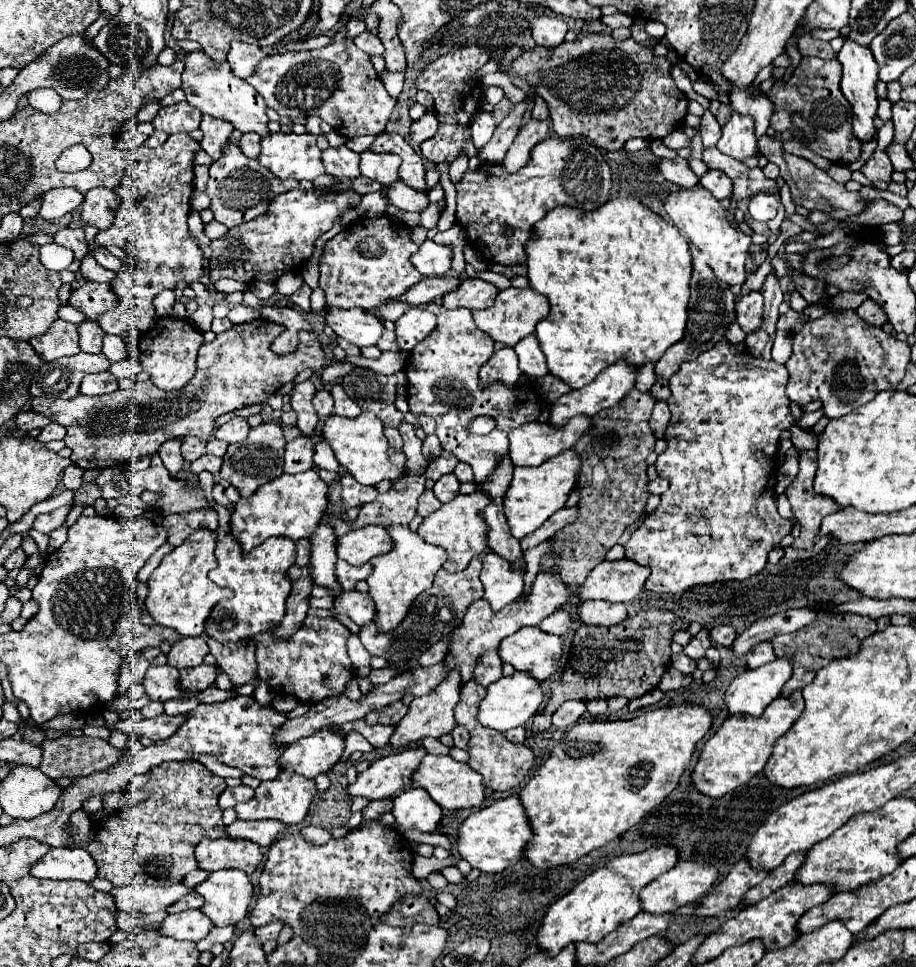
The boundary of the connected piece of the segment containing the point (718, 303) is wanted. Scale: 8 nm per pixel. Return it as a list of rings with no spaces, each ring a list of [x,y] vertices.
[[[693,260],[693,274],[691,274],[691,298],[687,306],[687,330],[681,342],[675,342],[655,364],[655,374],[663,378],[671,378],[683,362],[695,360],[701,352],[709,350],[717,342],[725,338],[725,330],[735,322],[735,294],[731,292],[729,284],[719,282],[715,272],[701,260]]]

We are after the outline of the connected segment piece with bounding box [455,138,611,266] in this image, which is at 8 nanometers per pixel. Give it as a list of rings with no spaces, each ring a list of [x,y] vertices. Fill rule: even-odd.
[[[547,138],[533,146],[531,162],[517,172],[507,172],[501,164],[481,164],[477,170],[467,168],[463,178],[455,182],[457,188],[457,222],[465,230],[469,246],[473,246],[487,262],[503,264],[503,266],[517,266],[525,264],[523,246],[529,238],[529,230],[535,222],[539,222],[547,210],[559,204],[593,210],[609,198],[611,190],[611,170],[603,156],[603,152],[591,144],[587,138]]]

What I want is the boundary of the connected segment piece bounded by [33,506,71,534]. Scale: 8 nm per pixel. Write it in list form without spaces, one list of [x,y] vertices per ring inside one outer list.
[[[63,506],[63,508],[57,508],[57,510],[49,512],[49,514],[41,514],[41,516],[35,518],[33,528],[43,532],[43,534],[49,534],[51,530],[57,530],[59,526],[65,524],[65,518],[67,518],[69,512],[71,512],[71,506]]]

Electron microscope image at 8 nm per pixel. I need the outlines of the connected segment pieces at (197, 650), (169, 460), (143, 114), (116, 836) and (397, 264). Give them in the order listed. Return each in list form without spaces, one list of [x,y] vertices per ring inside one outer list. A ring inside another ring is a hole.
[[[203,636],[197,638],[181,638],[179,642],[173,644],[171,652],[167,654],[169,664],[175,666],[177,670],[181,668],[191,668],[191,666],[199,666],[205,658],[205,654],[209,652],[209,646],[205,642]]]
[[[175,438],[171,442],[165,442],[157,452],[161,456],[161,460],[163,460],[163,466],[171,472],[171,478],[179,478],[179,474],[183,470],[183,462],[185,462],[183,456],[181,456],[179,446],[181,446],[181,440]]]
[[[151,98],[149,102],[145,102],[145,104],[139,108],[135,120],[137,120],[137,122],[151,122],[151,118],[155,118],[155,114],[159,112],[159,108],[161,108],[161,100],[153,100],[153,98]]]
[[[163,762],[163,764],[159,764],[157,768],[153,768],[153,778],[149,780],[149,784],[145,786],[145,790],[149,790],[151,792],[151,796],[147,798],[147,800],[143,800],[143,802],[139,802],[139,804],[135,804],[135,806],[127,806],[124,808],[124,811],[117,811],[125,813],[126,816],[120,816],[117,813],[113,813],[105,822],[98,826],[95,831],[95,840],[91,842],[91,844],[83,844],[81,848],[85,848],[91,856],[93,856],[93,860],[95,860],[95,864],[97,864],[97,878],[105,878],[105,880],[109,880],[113,886],[129,886],[129,884],[149,884],[149,876],[165,876],[169,882],[179,882],[179,880],[183,880],[185,878],[185,874],[189,874],[191,870],[195,870],[195,868],[199,868],[197,866],[197,858],[195,858],[195,846],[203,840],[203,838],[219,838],[219,836],[223,836],[225,834],[225,824],[221,822],[221,808],[217,806],[217,798],[219,798],[219,794],[223,792],[227,788],[227,784],[225,784],[225,780],[221,778],[221,776],[215,776],[215,774],[211,774],[201,762]]]
[[[341,230],[337,236],[327,240],[319,260],[319,288],[325,292],[327,306],[385,306],[387,298],[403,294],[409,286],[413,286],[413,282],[423,278],[409,260],[417,250],[419,246],[413,244],[411,236],[347,236],[347,230]]]

